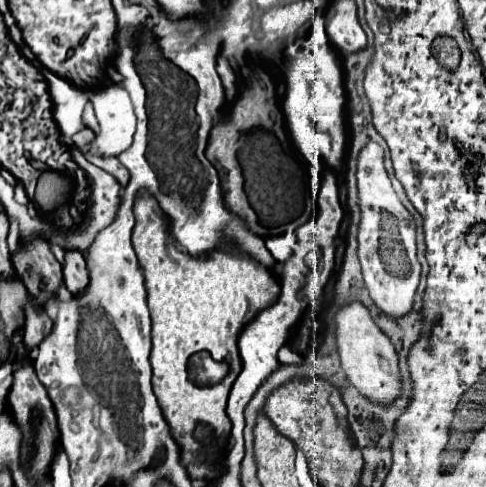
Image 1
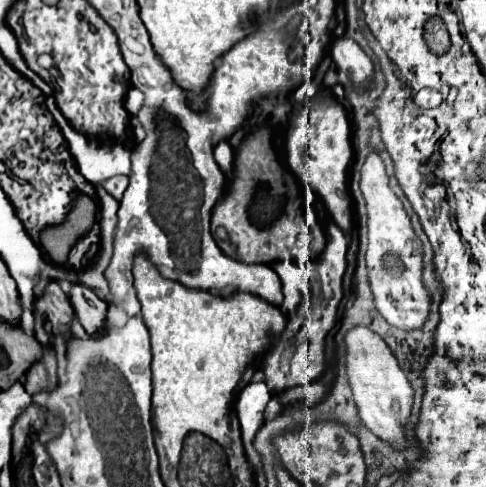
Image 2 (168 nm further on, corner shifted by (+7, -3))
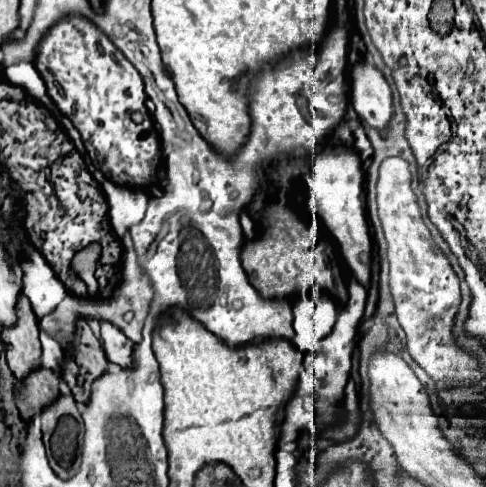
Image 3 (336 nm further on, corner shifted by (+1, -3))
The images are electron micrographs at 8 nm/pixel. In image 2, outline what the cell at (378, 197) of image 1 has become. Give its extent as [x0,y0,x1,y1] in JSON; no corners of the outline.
[360,154,430,330]

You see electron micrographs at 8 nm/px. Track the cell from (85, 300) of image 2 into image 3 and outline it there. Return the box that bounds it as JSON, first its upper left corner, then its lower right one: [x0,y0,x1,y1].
[100,322,134,366]

